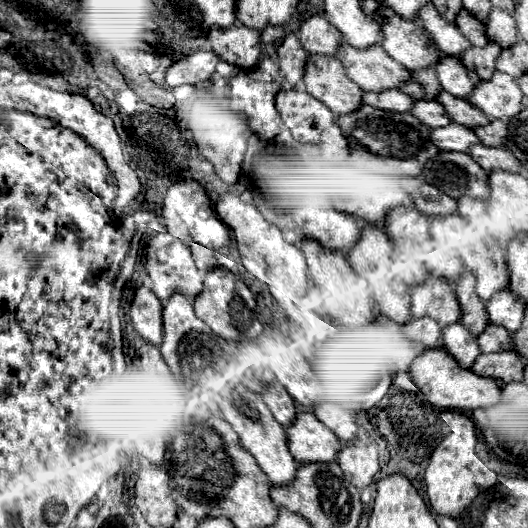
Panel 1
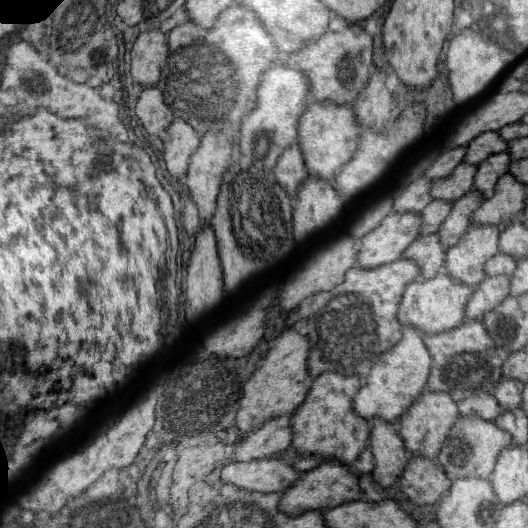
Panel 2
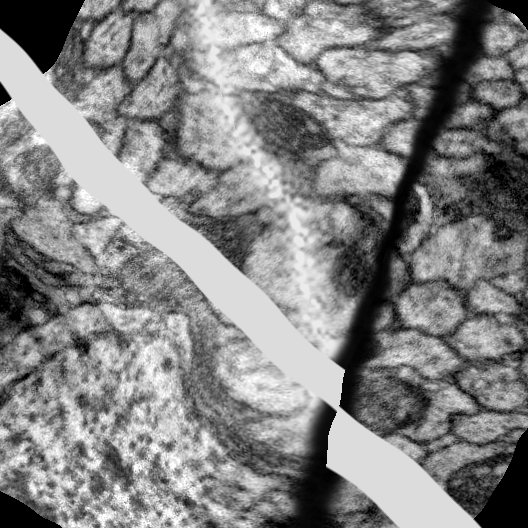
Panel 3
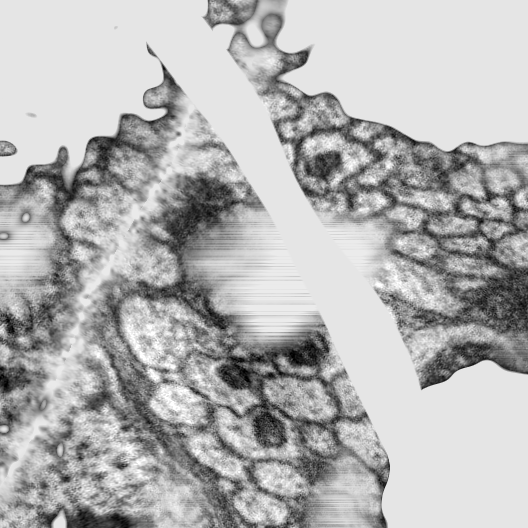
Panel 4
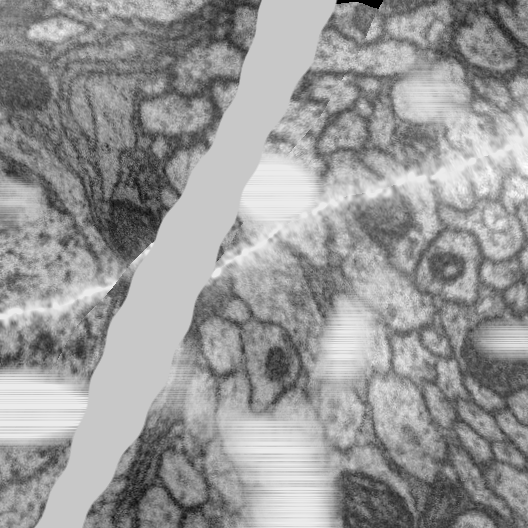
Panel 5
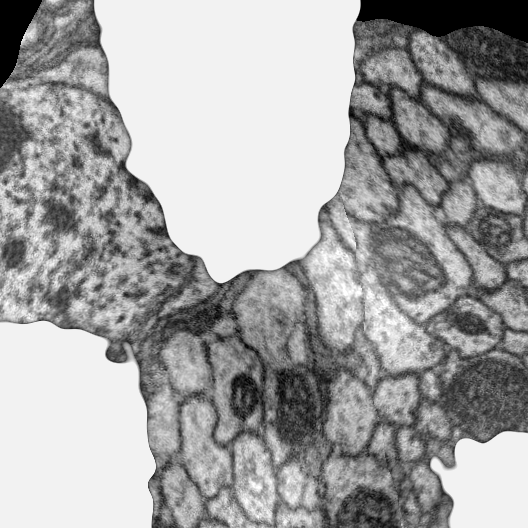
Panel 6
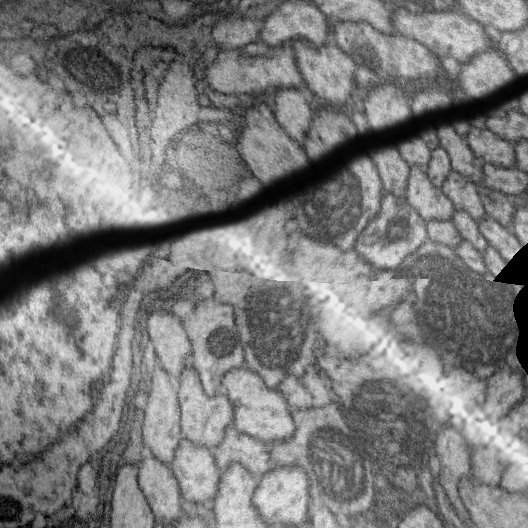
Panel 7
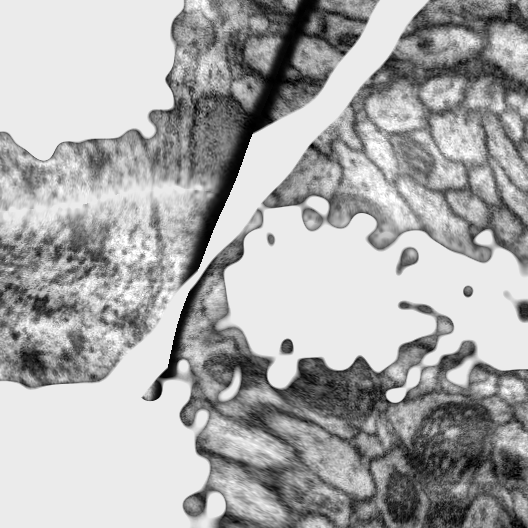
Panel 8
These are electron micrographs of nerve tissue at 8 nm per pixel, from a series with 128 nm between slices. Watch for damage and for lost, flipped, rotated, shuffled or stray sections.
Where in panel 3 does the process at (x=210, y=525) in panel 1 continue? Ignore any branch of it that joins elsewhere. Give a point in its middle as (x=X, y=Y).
(x=488, y=426)

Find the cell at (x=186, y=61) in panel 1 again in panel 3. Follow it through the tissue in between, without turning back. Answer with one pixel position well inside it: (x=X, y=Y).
(x=144, y=141)

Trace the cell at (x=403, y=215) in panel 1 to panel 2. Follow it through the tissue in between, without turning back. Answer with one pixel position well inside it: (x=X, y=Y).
(x=465, y=260)

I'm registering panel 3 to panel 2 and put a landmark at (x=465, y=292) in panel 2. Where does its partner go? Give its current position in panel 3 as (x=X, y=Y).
(x=383, y=58)

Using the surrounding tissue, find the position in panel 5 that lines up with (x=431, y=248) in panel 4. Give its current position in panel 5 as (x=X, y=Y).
(x=435, y=402)

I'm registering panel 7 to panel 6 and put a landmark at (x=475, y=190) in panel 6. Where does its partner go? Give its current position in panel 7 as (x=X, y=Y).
(x=371, y=116)

